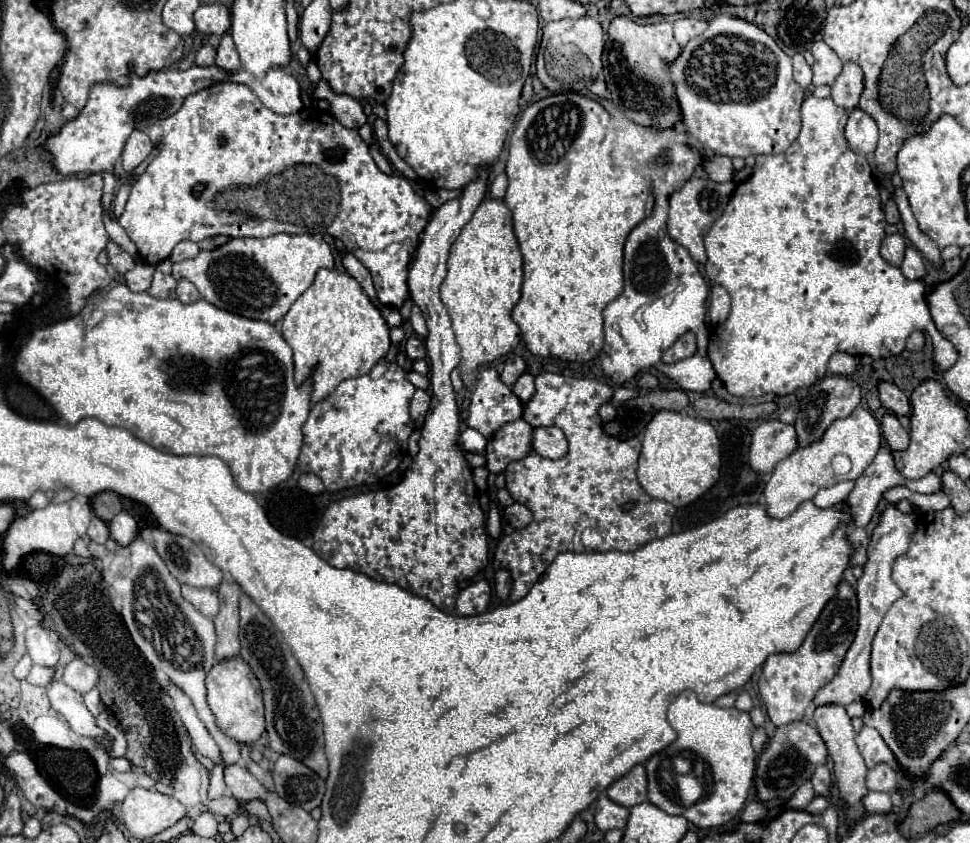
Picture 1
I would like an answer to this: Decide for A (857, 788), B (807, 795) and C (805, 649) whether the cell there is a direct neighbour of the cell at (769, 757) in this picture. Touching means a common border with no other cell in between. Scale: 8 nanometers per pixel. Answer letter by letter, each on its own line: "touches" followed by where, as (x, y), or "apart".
A: touches (821, 738)
B: touches (796, 790)
C: touches (790, 722)

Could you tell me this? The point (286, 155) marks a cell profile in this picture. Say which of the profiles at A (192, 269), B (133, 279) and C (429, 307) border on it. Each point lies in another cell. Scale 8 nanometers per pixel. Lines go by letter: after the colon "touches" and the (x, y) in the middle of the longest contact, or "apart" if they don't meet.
A: touches (276, 234)
B: touches (146, 262)
C: touches (422, 232)

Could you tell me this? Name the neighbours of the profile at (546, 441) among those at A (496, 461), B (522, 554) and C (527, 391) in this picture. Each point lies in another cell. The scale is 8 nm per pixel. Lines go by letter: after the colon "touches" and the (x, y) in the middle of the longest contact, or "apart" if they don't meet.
A: touches (532, 438)
B: touches (565, 438)
C: apart

